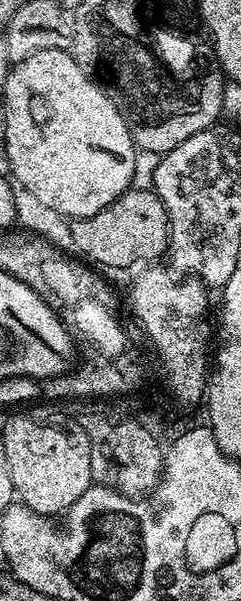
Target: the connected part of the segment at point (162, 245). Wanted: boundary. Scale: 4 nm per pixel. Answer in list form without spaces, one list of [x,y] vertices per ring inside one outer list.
[[[133,186],[98,214],[73,219],[70,225],[75,251],[81,252],[79,255],[85,261],[101,264],[96,266],[104,270],[110,267],[131,269],[134,264],[156,262],[168,251],[168,211],[160,195],[147,187]]]

